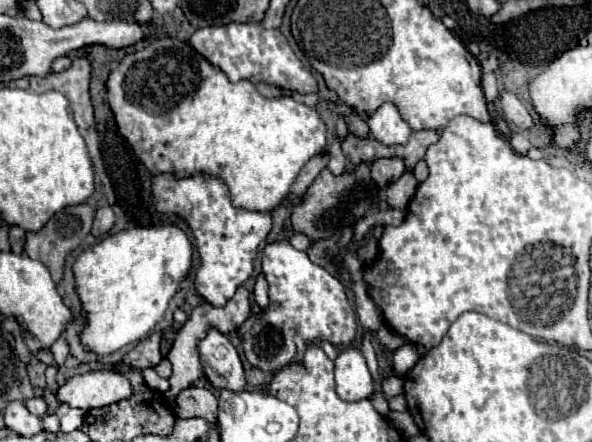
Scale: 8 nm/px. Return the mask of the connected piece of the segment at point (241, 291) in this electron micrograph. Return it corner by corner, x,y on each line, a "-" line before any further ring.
238,287
236,295
234,295
234,297
228,301
228,305
222,307
222,309
216,309
216,307
204,303
204,305
200,305
200,307
196,307
196,309
192,311
190,319
186,321
186,325
176,333
174,345
172,345
172,349
170,349
170,353
168,353
168,361
172,363
172,371
174,371
174,373
172,373
172,377
170,377
170,391
164,393
164,397
166,397
166,401
170,401
170,407
172,407
172,409
176,409
176,405
174,405
176,395
178,395
182,389
192,387
196,381
200,381
200,379
204,377
204,367
202,367
202,363
200,363
200,353
198,353
198,343
200,343
200,339
204,339
210,329
218,329
222,335
228,335
230,331
236,331
248,317
250,317
250,293
248,293
246,287

